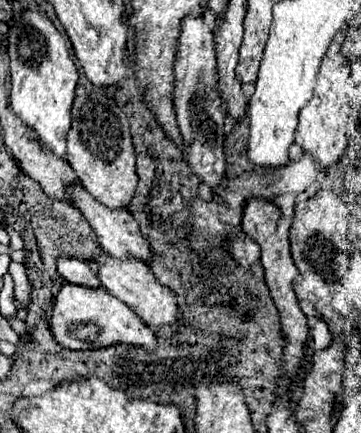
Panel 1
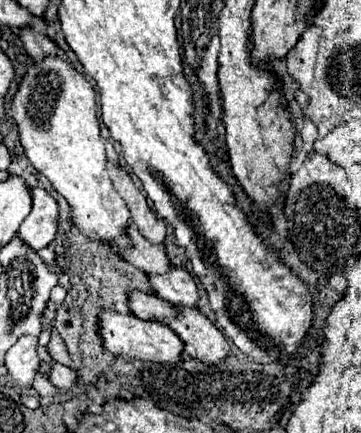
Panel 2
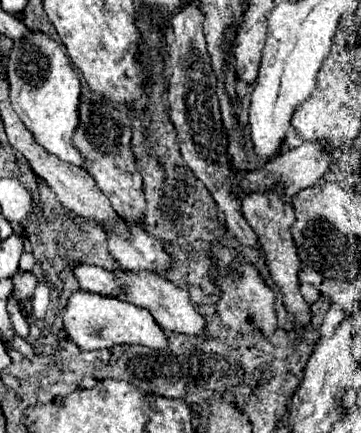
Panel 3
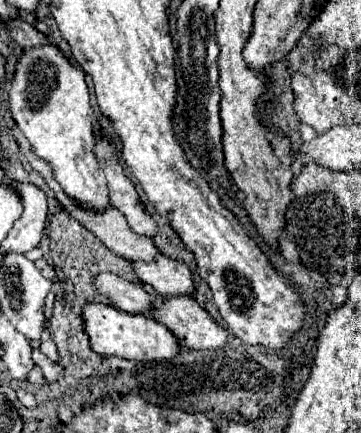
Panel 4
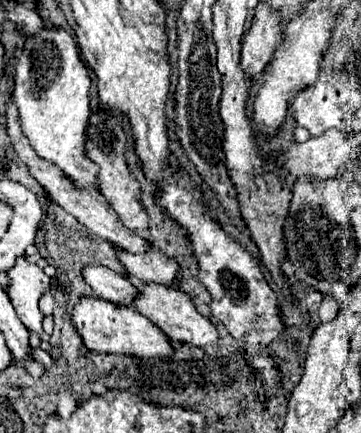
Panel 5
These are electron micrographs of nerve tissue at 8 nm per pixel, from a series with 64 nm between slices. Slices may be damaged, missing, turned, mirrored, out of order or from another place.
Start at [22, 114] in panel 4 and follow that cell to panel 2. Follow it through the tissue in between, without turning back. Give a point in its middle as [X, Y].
[56, 113]

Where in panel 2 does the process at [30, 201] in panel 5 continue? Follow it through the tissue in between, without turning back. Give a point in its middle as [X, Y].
[39, 230]

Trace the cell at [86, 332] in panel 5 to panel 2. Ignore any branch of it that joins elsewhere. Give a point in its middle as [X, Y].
[127, 336]

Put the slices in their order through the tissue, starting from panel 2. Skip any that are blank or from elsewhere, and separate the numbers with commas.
2, 4, 5, 3, 1

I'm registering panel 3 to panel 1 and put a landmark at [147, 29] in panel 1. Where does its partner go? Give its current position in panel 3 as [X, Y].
[146, 31]

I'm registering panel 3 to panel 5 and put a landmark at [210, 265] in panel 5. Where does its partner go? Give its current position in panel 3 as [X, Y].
[213, 262]

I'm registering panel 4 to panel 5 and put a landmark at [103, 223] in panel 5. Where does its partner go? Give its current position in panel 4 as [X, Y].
[102, 224]

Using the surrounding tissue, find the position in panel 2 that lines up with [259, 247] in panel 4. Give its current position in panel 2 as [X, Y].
[256, 247]

